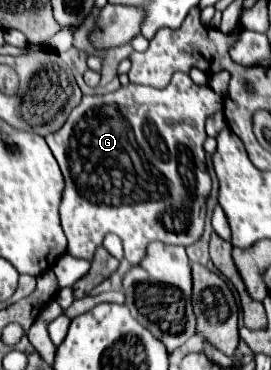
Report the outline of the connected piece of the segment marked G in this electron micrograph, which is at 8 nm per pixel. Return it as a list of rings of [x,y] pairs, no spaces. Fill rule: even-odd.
[[[174,74],[172,82],[162,90],[128,84],[104,96],[84,96],[66,124],[46,136],[66,180],[60,206],[60,220],[68,238],[66,252],[76,258],[92,260],[94,250],[102,244],[102,236],[112,232],[122,238],[126,260],[138,266],[150,242],[158,240],[172,246],[194,244],[202,236],[206,198],[212,190],[212,180],[206,170],[204,124],[220,110],[222,96],[216,96],[208,86],[196,86],[188,74]]]

